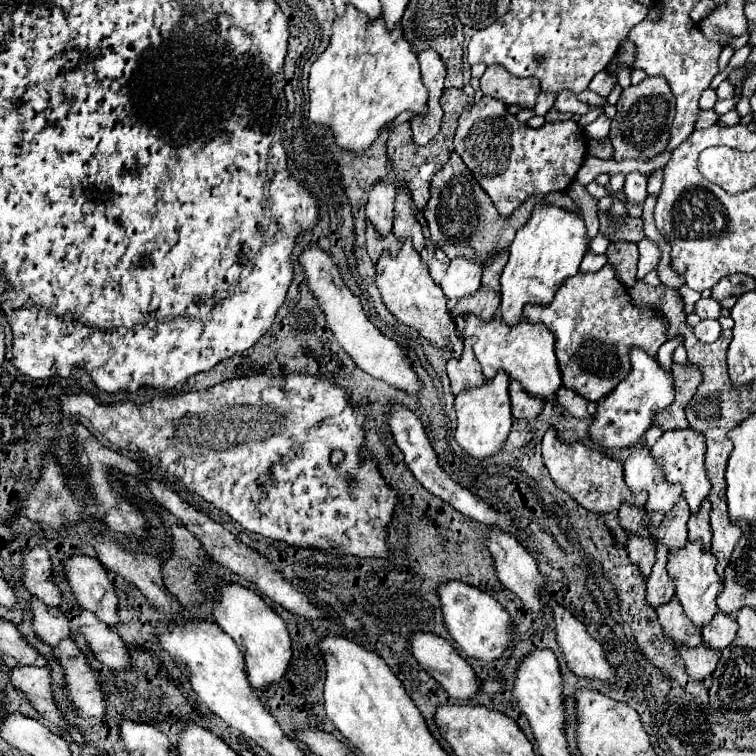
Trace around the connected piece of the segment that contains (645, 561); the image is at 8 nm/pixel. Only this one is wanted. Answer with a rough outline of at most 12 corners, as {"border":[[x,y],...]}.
{"border":[[628,535],[630,559],[644,577],[656,561],[656,541],[652,537]]}

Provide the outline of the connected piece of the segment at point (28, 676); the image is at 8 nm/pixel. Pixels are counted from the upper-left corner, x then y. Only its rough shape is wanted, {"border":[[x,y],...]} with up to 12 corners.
{"border":[[16,667],[10,679],[42,719],[66,729],[78,745],[80,727],[62,719],[46,667]]}

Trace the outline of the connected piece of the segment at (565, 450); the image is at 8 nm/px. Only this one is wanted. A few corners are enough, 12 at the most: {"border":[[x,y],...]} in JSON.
{"border":[[550,427],[542,457],[552,481],[588,511],[646,505],[622,463]]}

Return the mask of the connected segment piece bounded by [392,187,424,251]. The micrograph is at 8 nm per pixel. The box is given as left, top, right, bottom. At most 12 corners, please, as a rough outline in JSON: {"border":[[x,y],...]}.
{"border":[[406,187],[396,195],[394,235],[412,237],[416,251],[424,249],[424,235],[410,205]]}

